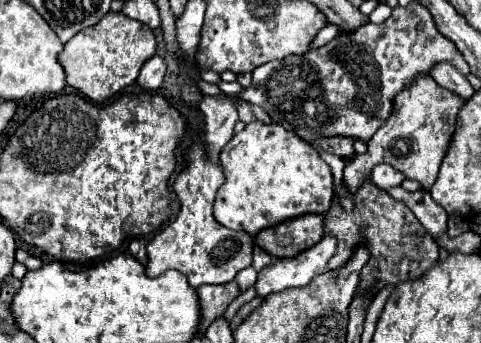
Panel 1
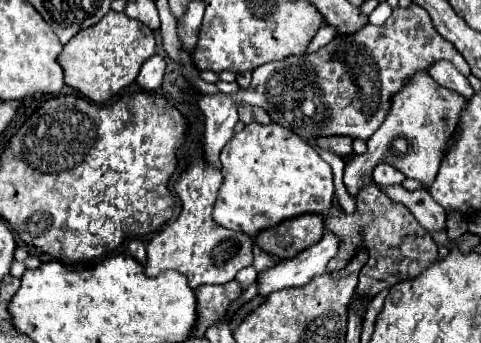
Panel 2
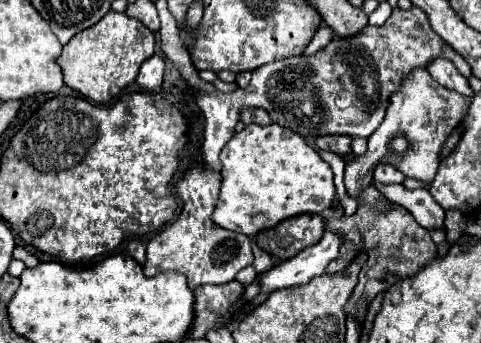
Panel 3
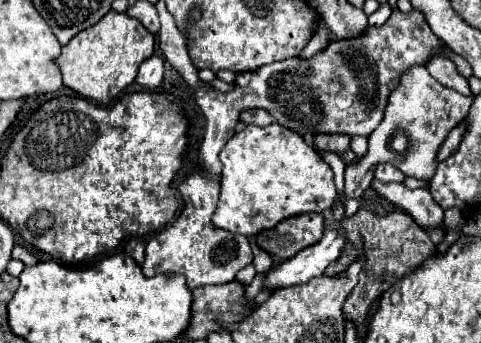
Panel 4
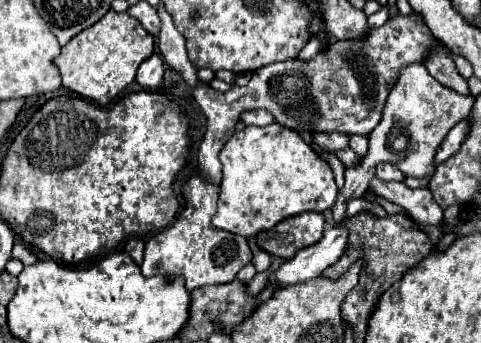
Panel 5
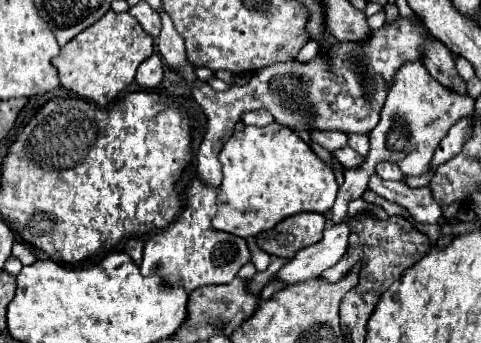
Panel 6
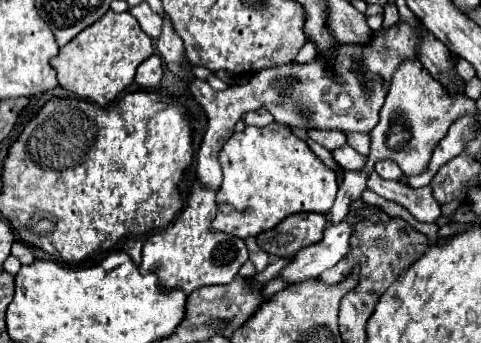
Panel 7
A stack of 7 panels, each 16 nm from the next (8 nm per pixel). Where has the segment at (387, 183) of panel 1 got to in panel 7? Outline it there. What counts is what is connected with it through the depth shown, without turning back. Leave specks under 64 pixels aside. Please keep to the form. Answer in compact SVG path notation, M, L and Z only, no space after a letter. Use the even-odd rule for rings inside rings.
M382 160L382 162L378 162L378 164L376 164L376 172L378 172L378 176L384 178L384 180L400 180L400 178L404 176L402 170L398 168L398 164L394 164L392 160Z

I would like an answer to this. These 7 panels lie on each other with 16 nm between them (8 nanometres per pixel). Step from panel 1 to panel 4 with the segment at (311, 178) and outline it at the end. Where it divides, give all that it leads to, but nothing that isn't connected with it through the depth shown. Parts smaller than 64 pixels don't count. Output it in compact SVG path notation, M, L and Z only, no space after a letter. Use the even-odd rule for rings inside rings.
M250 124L242 132L236 132L226 146L220 152L220 162L222 162L222 186L220 186L220 198L218 198L218 208L212 216L212 222L218 228L244 234L244 236L254 236L262 230L274 228L278 222L304 214L304 212L324 212L334 206L336 202L336 186L334 186L334 174L332 168L320 158L316 148L308 146L304 138L280 124L270 124L270 126L256 126Z

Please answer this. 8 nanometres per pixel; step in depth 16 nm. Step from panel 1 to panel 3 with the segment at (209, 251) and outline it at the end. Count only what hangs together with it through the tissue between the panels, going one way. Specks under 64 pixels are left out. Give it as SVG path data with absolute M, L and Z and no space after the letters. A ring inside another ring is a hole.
M200 156L194 160L192 168L178 180L176 192L184 200L178 220L168 224L158 236L154 236L146 246L144 272L156 276L166 270L176 270L188 278L188 286L194 290L204 284L226 284L234 276L252 264L252 242L240 232L220 228L212 222L214 204L218 200L218 190L222 184L222 174L208 168Z

